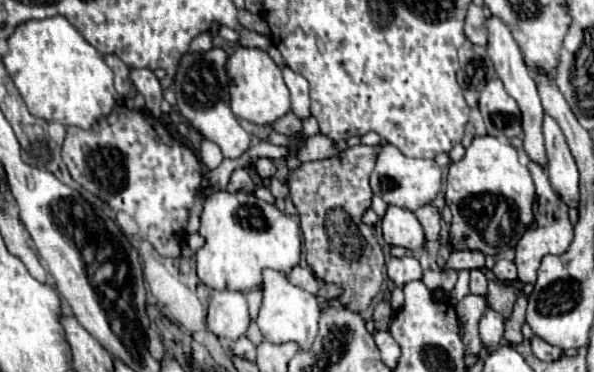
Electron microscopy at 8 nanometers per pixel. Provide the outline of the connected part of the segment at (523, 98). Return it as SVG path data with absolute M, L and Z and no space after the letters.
M489 16L487 18L487 30L489 30L489 42L487 42L487 54L491 56L491 62L495 66L497 76L501 78L507 94L511 98L515 98L515 102L519 104L521 116L523 116L523 148L527 152L527 156L541 164L545 168L547 164L547 156L545 156L545 144L543 144L543 132L541 132L541 124L543 124L543 106L541 106L541 98L537 94L537 86L533 80L531 70L525 66L523 62L523 54L515 42L515 38L511 36L509 28L497 18L497 16Z

